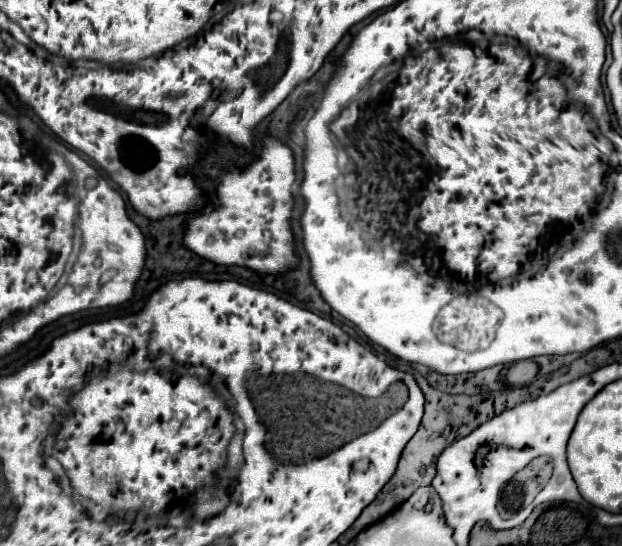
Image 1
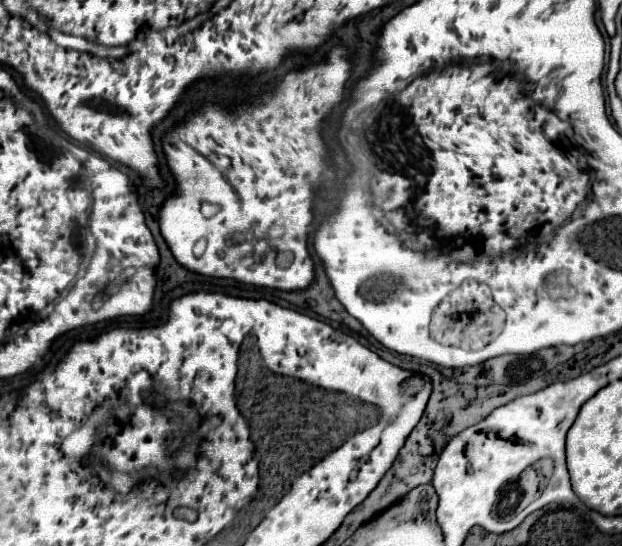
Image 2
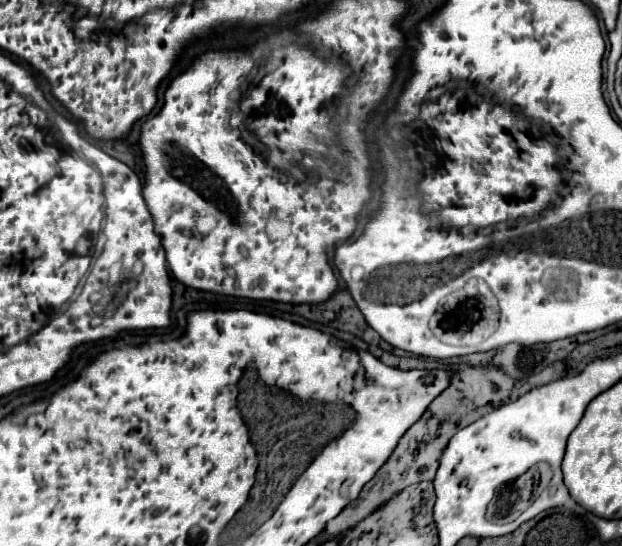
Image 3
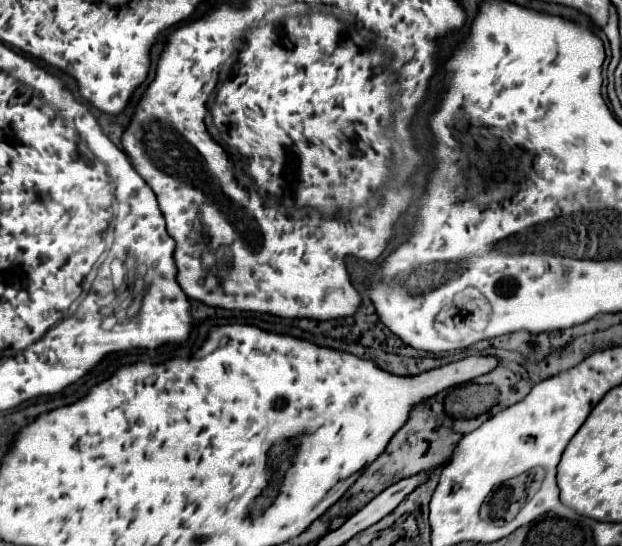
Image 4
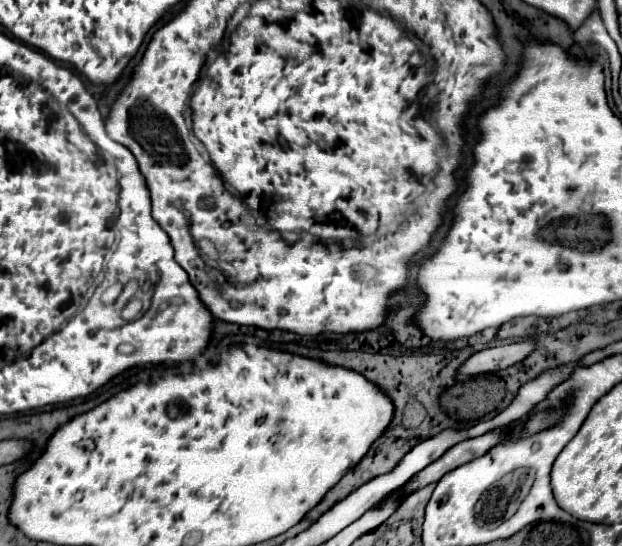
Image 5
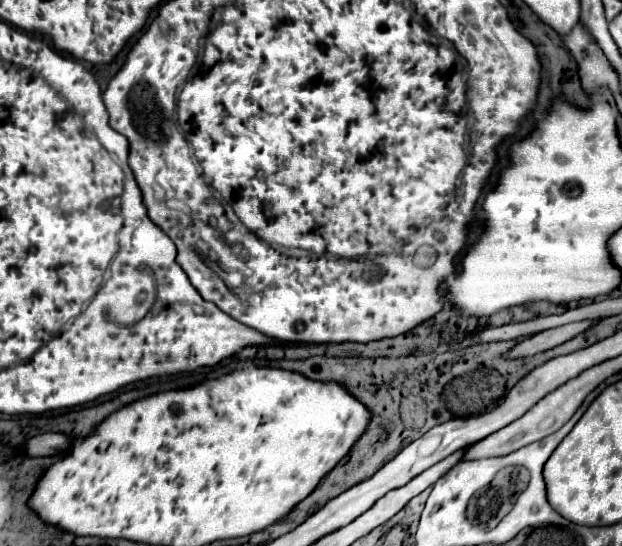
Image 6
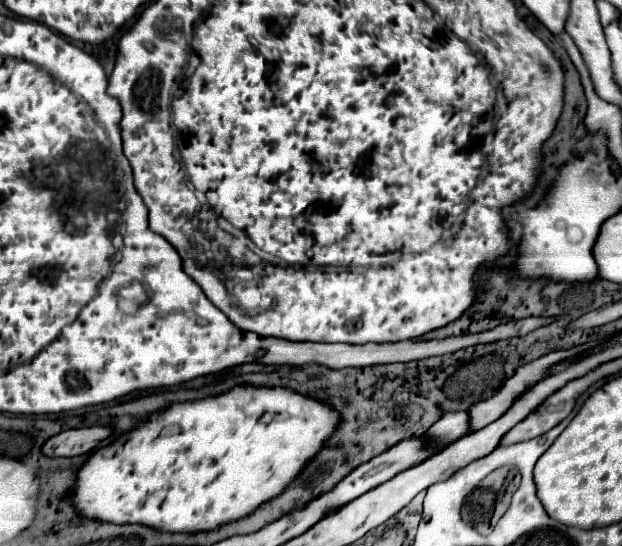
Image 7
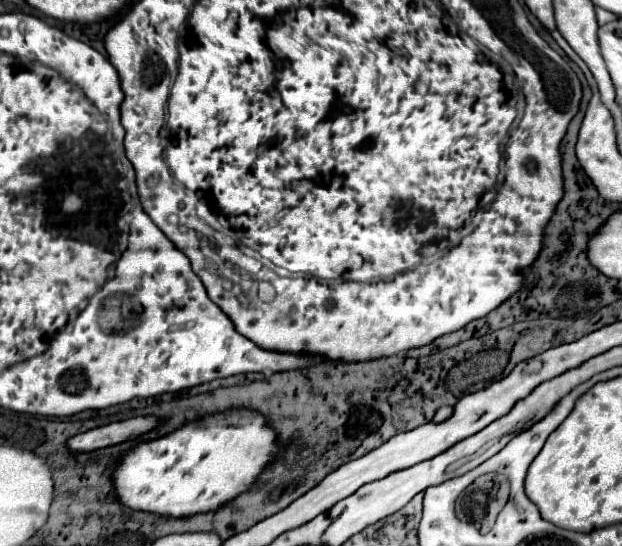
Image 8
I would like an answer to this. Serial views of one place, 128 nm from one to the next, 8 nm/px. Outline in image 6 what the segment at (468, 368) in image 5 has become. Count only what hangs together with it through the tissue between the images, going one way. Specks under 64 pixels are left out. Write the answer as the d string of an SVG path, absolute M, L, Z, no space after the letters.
M574 322L574 324L566 324L566 326L558 326L558 328L552 328L552 330L544 330L540 334L534 334L534 336L528 336L526 340L518 342L510 352L504 354L504 358L508 360L514 360L514 358L526 358L526 356L534 356L538 352L544 352L544 350L550 350L570 338L574 338L576 334L584 332L588 326L592 326L594 322Z

